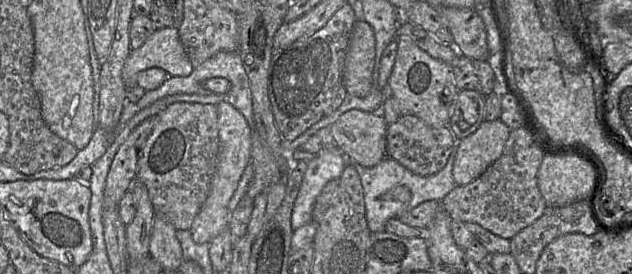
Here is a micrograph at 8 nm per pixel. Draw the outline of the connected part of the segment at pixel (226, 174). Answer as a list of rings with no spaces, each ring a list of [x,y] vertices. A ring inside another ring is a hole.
[[[222,101],[217,105],[219,127],[219,156],[208,197],[194,218],[190,232],[197,244],[210,243],[219,233],[229,227],[228,203],[234,195],[242,174],[251,162],[251,129],[244,116],[231,104]]]

